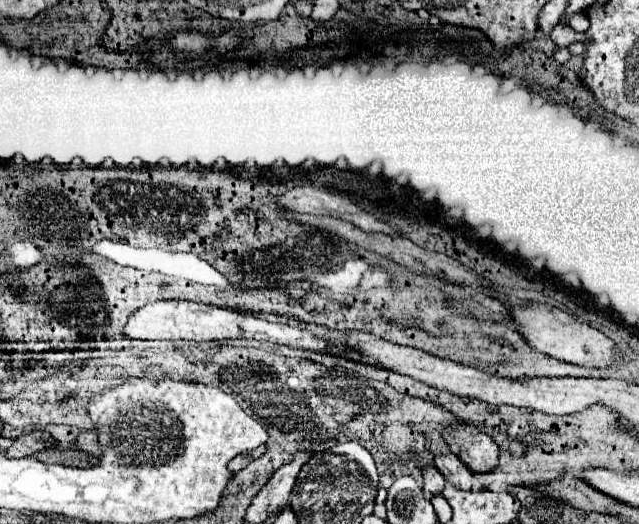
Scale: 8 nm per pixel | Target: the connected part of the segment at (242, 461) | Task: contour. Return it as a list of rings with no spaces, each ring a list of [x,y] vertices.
[[[261,445],[261,447],[257,447],[255,451],[251,451],[251,453],[247,453],[247,455],[239,455],[237,459],[233,459],[231,463],[229,463],[229,467],[237,473],[239,469],[245,469],[253,459],[257,459],[257,457],[261,457],[263,455],[263,451],[267,451],[267,447],[265,445]]]

